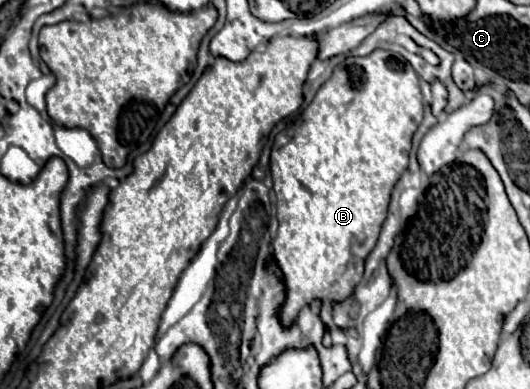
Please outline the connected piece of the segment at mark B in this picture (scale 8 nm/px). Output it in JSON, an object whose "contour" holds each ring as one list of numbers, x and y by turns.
{"contour":[[375,49,373,53,369,53,365,57,347,57,343,63,339,63,333,69,333,75,319,87,319,91,317,91,315,99,311,101,311,105,295,119,295,123,291,123,287,129,276,136,269,167,271,167,271,175,273,175,273,191,277,195,277,221,279,221,277,237,273,239,273,255,277,259,277,265,283,269,285,283,287,283,287,301,285,301,285,305,281,309,281,323,283,325,291,325,297,319,299,311,305,305,313,303,317,297,323,299,323,301,333,303,333,301,343,301,345,297,349,297,353,293,353,287,363,277,365,257,375,247,381,225,383,225,383,221,387,217,387,205,389,205,391,189,395,187,401,173,407,169,409,151,411,151,411,137,413,137,417,125,421,123,421,119,423,119,423,95,421,95,417,73,409,65,409,61,405,61,401,57,395,57,391,51]]}

